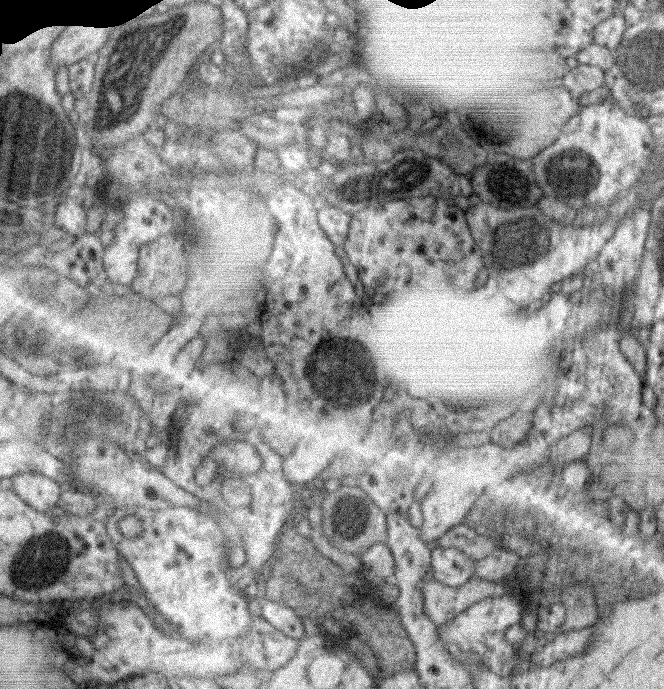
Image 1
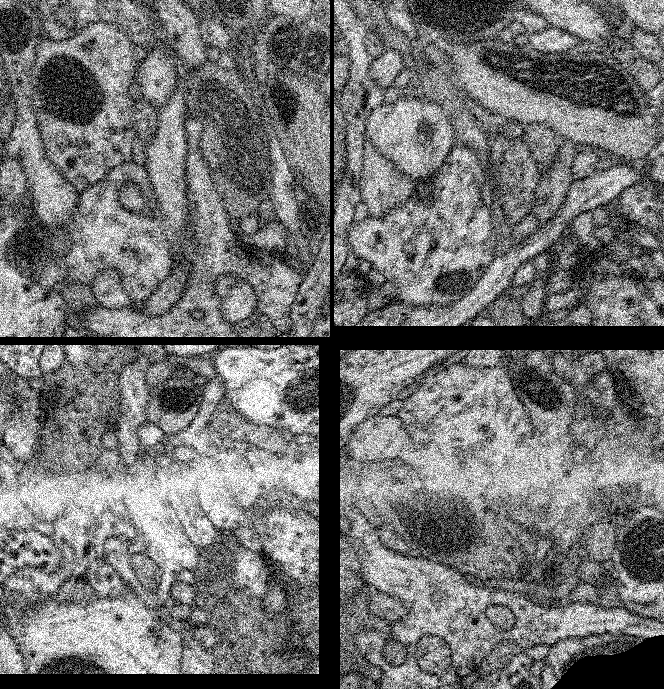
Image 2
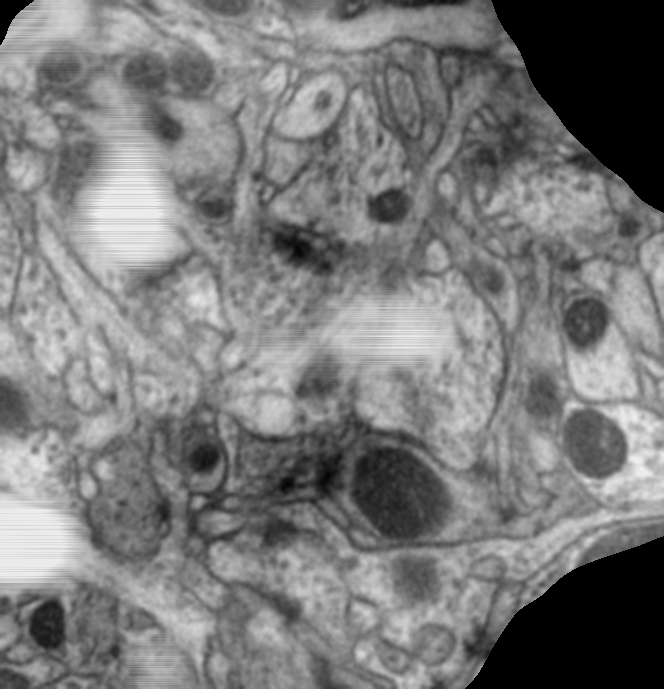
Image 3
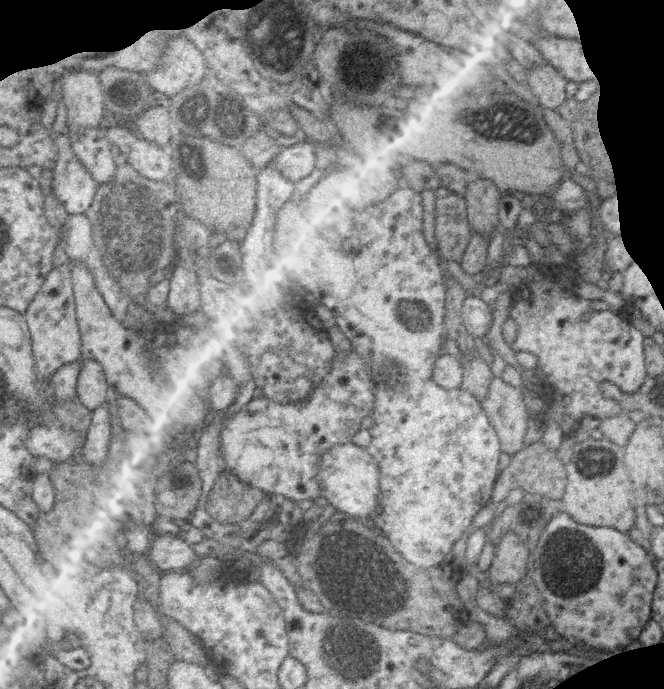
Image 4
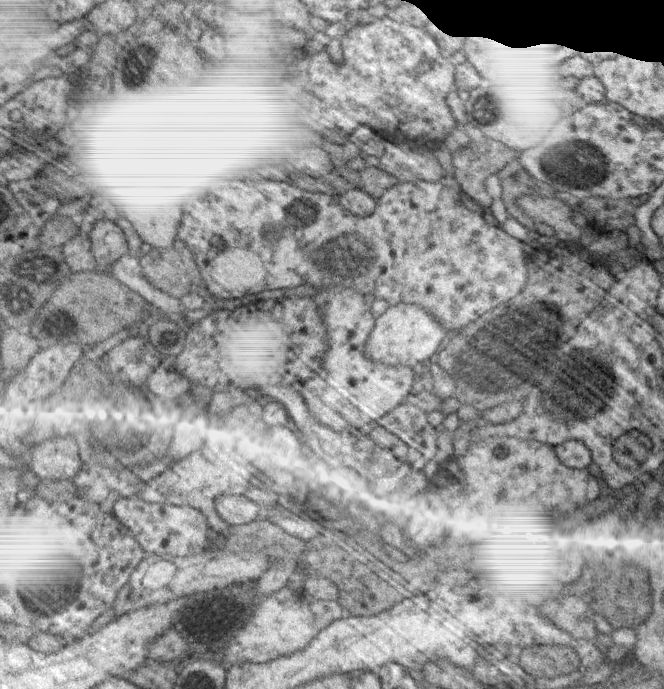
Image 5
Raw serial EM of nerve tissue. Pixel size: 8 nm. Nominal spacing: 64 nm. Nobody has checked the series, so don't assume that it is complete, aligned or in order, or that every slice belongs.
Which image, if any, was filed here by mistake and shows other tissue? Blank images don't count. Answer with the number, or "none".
none

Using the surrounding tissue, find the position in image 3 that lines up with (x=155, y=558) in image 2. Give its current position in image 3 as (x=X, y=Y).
(x=182, y=643)

